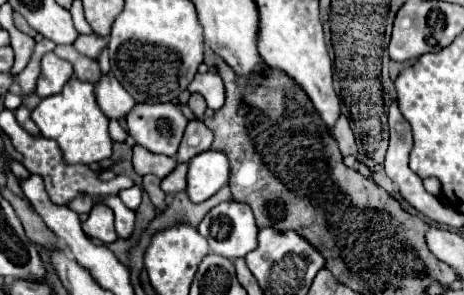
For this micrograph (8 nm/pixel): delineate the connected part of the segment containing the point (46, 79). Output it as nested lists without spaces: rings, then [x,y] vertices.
[[[47,52],[41,58],[41,74],[37,78],[35,88],[45,88],[43,96],[57,94],[57,92],[61,92],[63,84],[71,78],[71,74],[73,74],[71,62],[57,58],[53,52]]]

